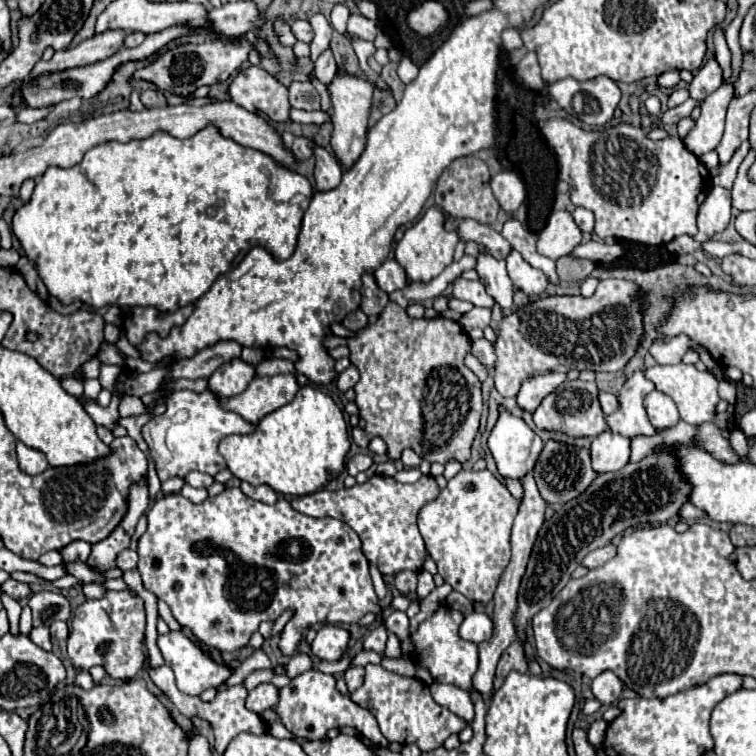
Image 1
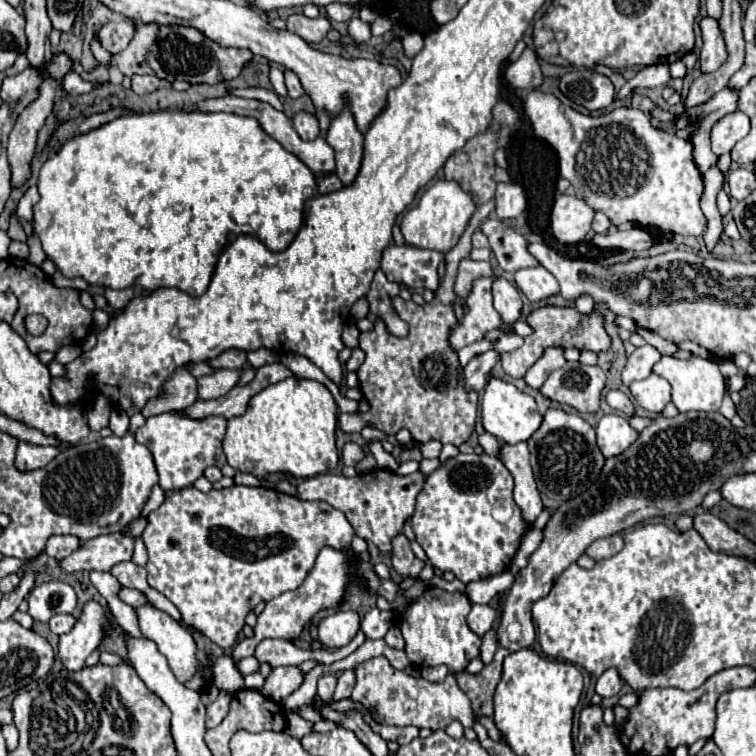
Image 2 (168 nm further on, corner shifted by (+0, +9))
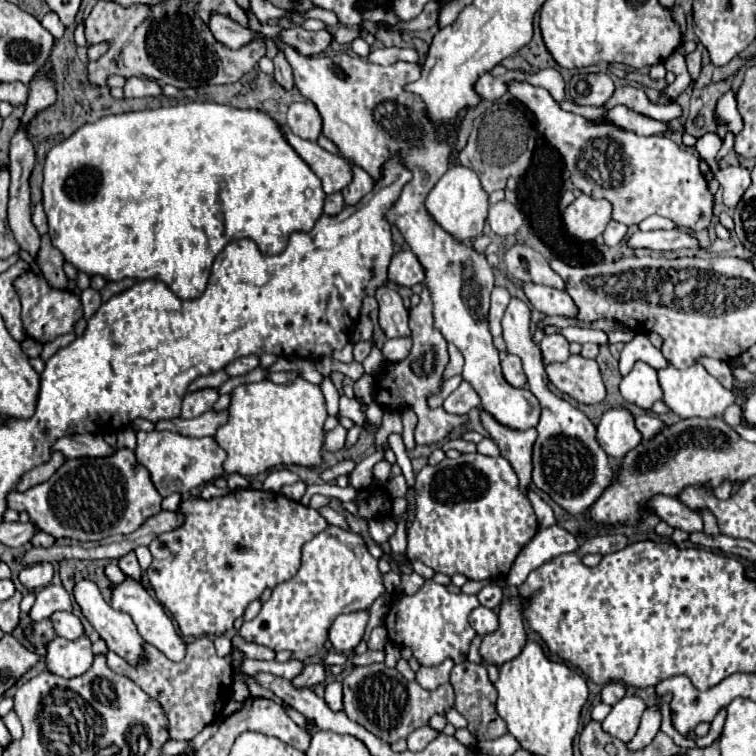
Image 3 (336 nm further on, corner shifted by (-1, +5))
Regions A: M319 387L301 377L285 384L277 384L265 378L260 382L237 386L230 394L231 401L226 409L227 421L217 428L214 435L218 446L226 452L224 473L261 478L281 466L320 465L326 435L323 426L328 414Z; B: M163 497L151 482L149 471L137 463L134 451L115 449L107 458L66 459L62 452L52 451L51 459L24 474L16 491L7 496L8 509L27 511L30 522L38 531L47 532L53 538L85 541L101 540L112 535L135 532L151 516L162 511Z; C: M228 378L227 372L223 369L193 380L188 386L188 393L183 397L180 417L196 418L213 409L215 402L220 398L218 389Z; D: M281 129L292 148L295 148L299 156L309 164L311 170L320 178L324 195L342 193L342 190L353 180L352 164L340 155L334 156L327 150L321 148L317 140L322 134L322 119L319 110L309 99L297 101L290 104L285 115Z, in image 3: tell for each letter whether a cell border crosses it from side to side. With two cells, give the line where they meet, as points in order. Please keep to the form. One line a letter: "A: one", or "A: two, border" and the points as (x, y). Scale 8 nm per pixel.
A: one
B: two, border (66, 459), (45, 481), (35, 484), (22, 492), (16, 491)
C: two, border (217, 389), (204, 387), (188, 393)
D: two, border (283, 123), (296, 135), (316, 141)

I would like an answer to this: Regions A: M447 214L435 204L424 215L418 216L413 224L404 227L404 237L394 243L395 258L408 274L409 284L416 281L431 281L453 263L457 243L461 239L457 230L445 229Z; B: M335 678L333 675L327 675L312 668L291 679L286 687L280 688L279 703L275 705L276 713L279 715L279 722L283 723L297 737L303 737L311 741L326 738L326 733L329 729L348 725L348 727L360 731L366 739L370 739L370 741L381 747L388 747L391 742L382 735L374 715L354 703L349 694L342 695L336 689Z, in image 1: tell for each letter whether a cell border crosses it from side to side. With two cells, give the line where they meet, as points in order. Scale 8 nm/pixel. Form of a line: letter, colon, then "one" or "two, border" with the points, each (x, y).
A: one
B: one

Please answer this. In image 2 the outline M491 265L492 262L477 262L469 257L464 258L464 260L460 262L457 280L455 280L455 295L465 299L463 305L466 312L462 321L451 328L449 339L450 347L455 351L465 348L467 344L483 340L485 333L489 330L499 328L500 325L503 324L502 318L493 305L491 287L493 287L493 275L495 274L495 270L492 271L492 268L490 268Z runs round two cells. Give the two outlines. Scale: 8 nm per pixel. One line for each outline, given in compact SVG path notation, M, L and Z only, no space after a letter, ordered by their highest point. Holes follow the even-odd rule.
M469 257L464 258L460 262L457 280L455 280L455 295L465 299L469 296L474 280L481 279L481 277L493 277L495 270L492 271L491 265L492 262L477 262Z
M493 277L474 280L469 296L463 301L465 315L462 321L451 328L450 347L455 351L465 348L478 340L483 340L489 330L499 328L502 318L493 305Z

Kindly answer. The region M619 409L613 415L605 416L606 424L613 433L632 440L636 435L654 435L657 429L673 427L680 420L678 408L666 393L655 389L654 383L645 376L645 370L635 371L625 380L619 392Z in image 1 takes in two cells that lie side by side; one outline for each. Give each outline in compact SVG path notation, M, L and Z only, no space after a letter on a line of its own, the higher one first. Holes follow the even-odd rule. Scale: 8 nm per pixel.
M645 370L635 371L625 380L619 392L619 409L613 415L605 416L606 424L613 433L632 440L636 435L654 435L656 428L648 419L643 405L644 397L655 388L645 376Z
M655 388L646 394L643 405L646 407L648 419L654 428L667 429L667 427L676 425L680 420L680 414L674 400Z

